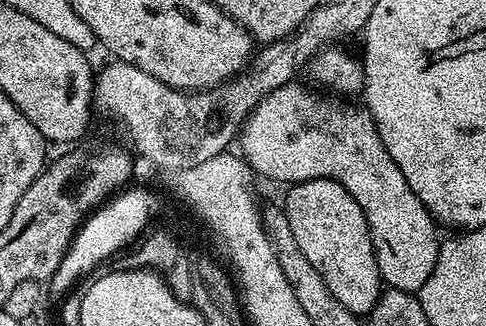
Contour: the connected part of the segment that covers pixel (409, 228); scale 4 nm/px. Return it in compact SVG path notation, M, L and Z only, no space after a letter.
M290 83L271 91L250 111L239 134L240 156L256 176L258 173L273 181L296 183L320 177L338 181L353 196L355 203L359 203L367 219L382 282L390 289L417 293L423 283L427 283L441 250L442 238L437 237L438 222L433 220L427 207L423 207L415 191L407 187L407 179L403 179L403 171L395 167L395 159L387 155L387 147L383 147L383 139L368 109L360 104L348 105L345 102L348 100L321 91L312 93L297 84Z

